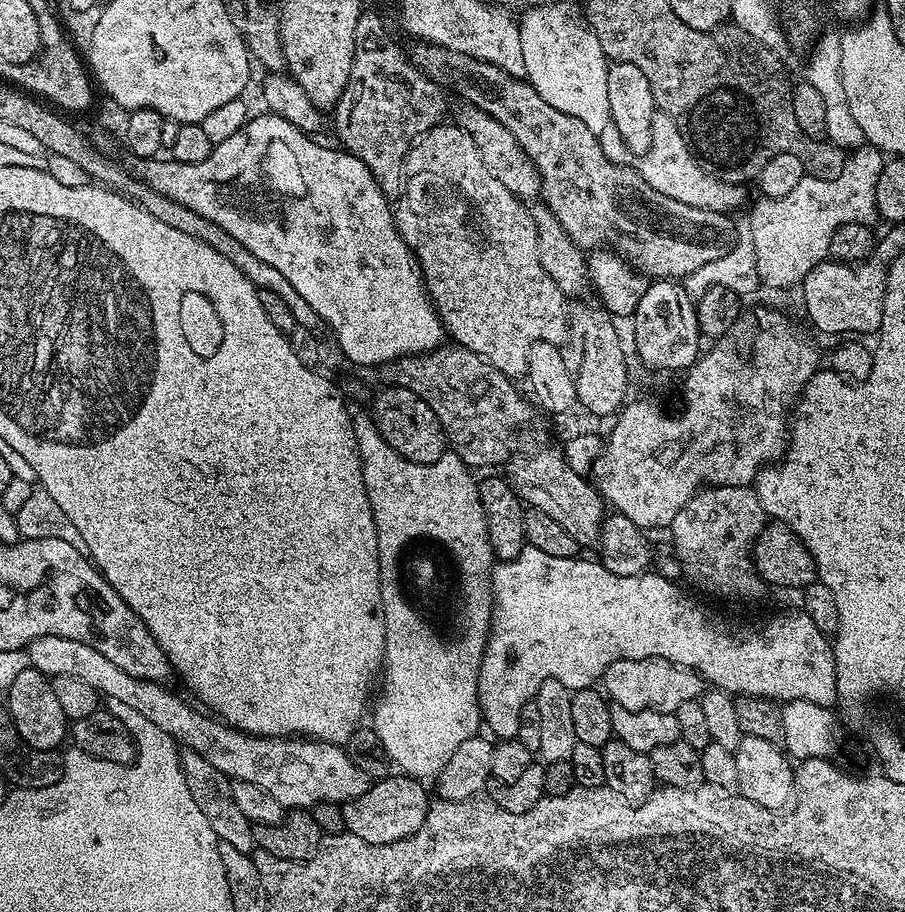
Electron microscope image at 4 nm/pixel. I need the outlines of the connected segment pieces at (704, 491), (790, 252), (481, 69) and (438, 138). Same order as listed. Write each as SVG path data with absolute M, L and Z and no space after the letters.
M705 486L690 498L690 502L686 502L682 510L678 510L678 514L674 514L674 522L670 525L670 533L672 532L670 544L676 559L680 561L685 577L701 580L714 595L725 596L728 600L756 600L766 591L766 585L756 572L752 550L756 546L756 539L762 534L765 523L764 507L751 487Z
M863 143L853 149L844 159L840 175L833 180L818 180L805 175L798 185L794 186L784 198L770 199L761 197L757 199L750 214L750 229L748 235L754 246L755 269L761 285L768 288L792 288L801 283L804 276L815 268L828 256L830 238L834 230L840 225L850 222L864 224L864 218L870 216L872 208L876 205L877 182L881 170L885 166L884 156L880 149L870 143Z
M420 42L415 46L417 48L410 52L412 61L435 84L448 90L453 88L458 95L468 99L465 101L471 107L481 108L502 122L510 134L514 134L518 146L522 146L538 170L542 203L552 211L554 218L558 218L558 222L562 222L562 228L578 247L591 250L611 246L637 273L649 278L683 278L728 251L734 235L732 224L725 213L688 206L685 202L674 201L652 189L635 167L611 161L603 153L600 137L590 130L590 126L578 122L578 118L570 118L570 114L562 114L562 110L554 110L554 106L550 106L550 102L546 102L546 98L542 98L542 94L538 94L538 90L534 90L527 79L511 76L498 66L437 44Z
M452 122L437 124L435 128L431 128L427 134L421 136L413 144L412 149L408 152L408 160L404 164L404 174L406 177L404 187L394 204L396 229L400 237L406 242L406 246L416 253L428 296L444 324L445 333L455 343L460 344L463 348L474 350L474 354L478 354L491 362L495 368L502 370L502 374L513 378L523 377L528 371L527 359L530 355L530 346L534 346L534 342L545 340L560 346L563 345L563 340L565 343L570 336L570 308L569 305L564 305L566 303L564 292L558 290L558 286L554 286L554 278L550 278L550 274L546 274L546 270L540 261L538 230L529 205L520 197L510 194L510 190L506 190L506 186L502 186L499 178L490 174L486 162L482 162L482 154L478 154L478 146L474 142L474 138L470 138L470 134L465 128Z

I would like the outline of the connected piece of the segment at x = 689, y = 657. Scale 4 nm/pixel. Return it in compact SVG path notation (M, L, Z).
M524 547L522 554L513 560L501 560L493 567L492 575L492 622L491 632L488 636L488 645L484 647L484 657L480 667L480 711L483 723L486 728L493 732L491 735L497 741L507 740L510 736L512 719L516 716L516 708L524 708L527 704L533 703L536 698L538 686L547 680L562 682L570 690L577 688L593 687L603 677L606 669L619 660L665 660L671 664L677 664L683 668L690 668L699 674L713 689L731 694L733 697L761 696L767 700L787 702L790 700L801 700L802 702L814 702L824 708L832 708L838 700L838 656L828 645L829 637L803 610L796 612L784 612L773 620L768 620L760 629L756 628L728 628L728 624L716 612L708 608L696 608L696 604L683 592L677 581L667 580L659 576L655 570L640 572L636 576L623 576L622 574L610 574L602 562L592 560L580 560L576 556L570 558L554 558L537 548Z

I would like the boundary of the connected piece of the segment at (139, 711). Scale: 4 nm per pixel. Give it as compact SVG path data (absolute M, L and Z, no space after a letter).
M43 636L31 640L26 651L29 665L37 668L43 676L78 678L94 686L101 697L108 699L109 696L122 707L129 708L132 714L146 718L146 722L158 726L158 730L171 736L177 745L202 754L214 770L229 780L254 782L254 786L262 786L262 790L266 790L270 798L278 798L286 810L310 810L315 804L343 805L358 798L370 787L370 779L359 768L361 765L341 745L325 744L311 738L251 736L249 732L229 728L207 711L191 708L182 697L164 688L168 686L163 683L134 678L134 674L118 670L118 666L114 666L106 654L98 654L92 644L74 642L61 636Z

